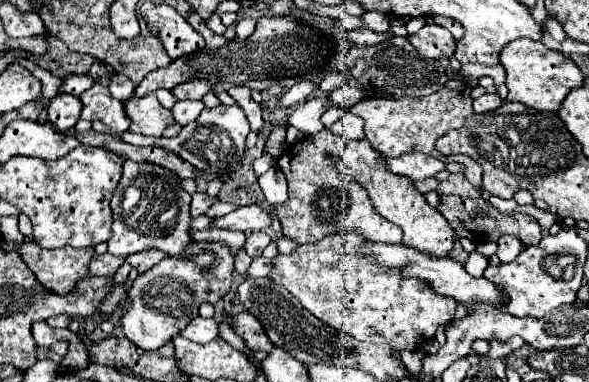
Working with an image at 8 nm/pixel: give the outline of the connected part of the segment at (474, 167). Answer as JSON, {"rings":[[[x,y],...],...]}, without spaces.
{"rings":[[[442,155],[442,161],[445,164],[449,163],[460,163],[464,166],[464,176],[471,182],[471,184],[475,188],[479,188],[478,190],[481,192],[481,194],[484,193],[483,190],[481,190],[481,180],[482,180],[482,174],[479,173],[479,164],[475,162],[471,157],[466,155],[451,155],[451,156],[444,156]]]}

